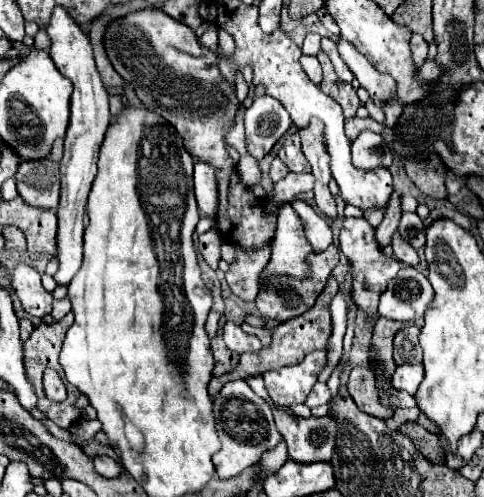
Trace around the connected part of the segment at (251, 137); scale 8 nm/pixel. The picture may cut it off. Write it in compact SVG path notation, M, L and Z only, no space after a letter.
M271 96L255 98L245 112L247 152L257 160L263 160L289 126L291 118L279 100Z

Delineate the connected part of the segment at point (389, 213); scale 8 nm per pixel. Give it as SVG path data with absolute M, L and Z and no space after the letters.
M393 192L391 200L387 204L387 210L385 210L385 218L383 218L381 226L375 230L379 246L389 246L391 244L391 236L395 234L395 230L399 226L401 214L403 214L401 212L401 196L397 192Z

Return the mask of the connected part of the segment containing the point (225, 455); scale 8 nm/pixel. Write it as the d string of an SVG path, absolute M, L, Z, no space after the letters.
M245 380L227 382L219 392L219 396L213 398L213 408L215 408L217 432L223 442L221 450L213 456L215 472L219 478L239 476L245 468L255 466L267 450L273 450L275 444L283 440L283 436L275 428L269 404L263 398L259 398Z

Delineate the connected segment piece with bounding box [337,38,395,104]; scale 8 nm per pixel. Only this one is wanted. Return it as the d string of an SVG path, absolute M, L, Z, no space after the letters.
M339 38L337 50L343 62L349 66L349 70L359 80L359 84L371 94L371 100L375 100L377 104L383 104L395 98L395 80L387 74L377 72L373 64L363 54L359 54L351 42L347 42L345 38Z

